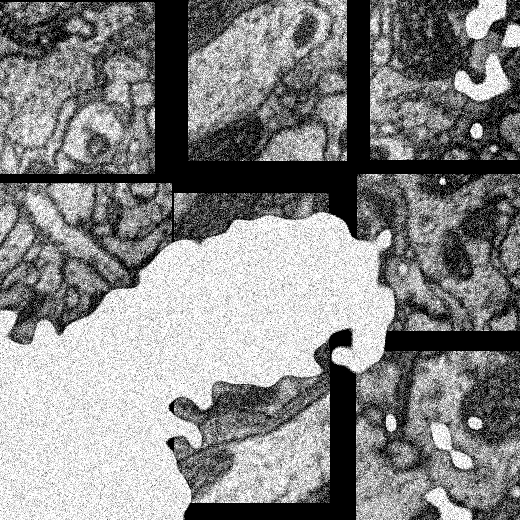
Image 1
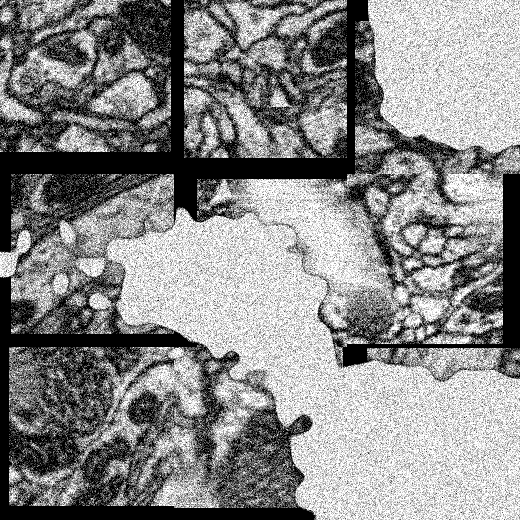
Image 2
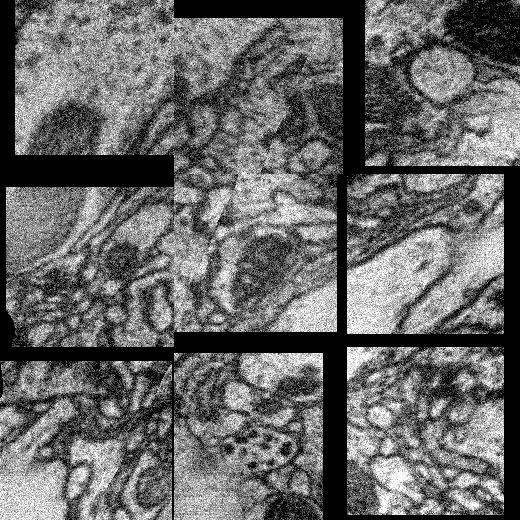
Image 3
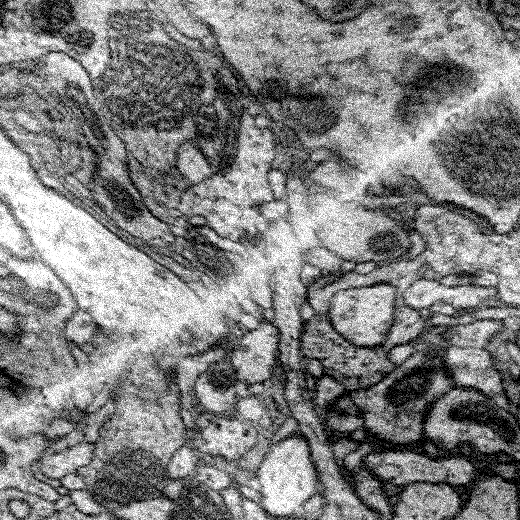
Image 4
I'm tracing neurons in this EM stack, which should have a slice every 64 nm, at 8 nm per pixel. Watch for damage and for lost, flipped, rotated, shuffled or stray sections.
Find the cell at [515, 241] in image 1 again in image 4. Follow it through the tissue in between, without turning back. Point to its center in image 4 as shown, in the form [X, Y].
[482, 278]

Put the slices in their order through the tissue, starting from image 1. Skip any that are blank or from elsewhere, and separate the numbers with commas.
1, 2, 4, 3

